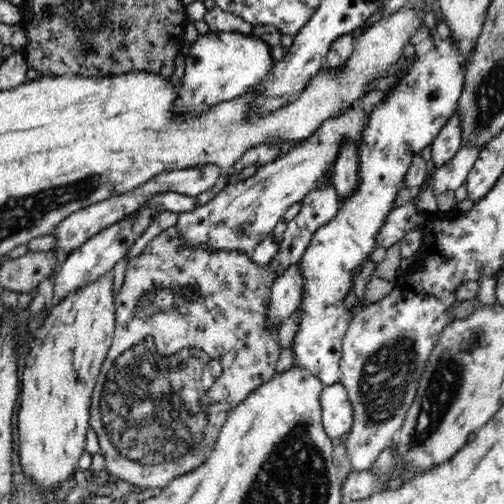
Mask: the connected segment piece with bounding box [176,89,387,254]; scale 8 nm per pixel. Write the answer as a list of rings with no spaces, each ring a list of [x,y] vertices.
[[[377,89],[370,92],[341,116],[326,120],[311,136],[290,148],[287,154],[260,166],[251,177],[226,185],[204,206],[192,212],[180,213],[176,226],[186,239],[186,245],[202,243],[216,249],[240,248],[252,254],[259,238],[272,231],[293,204],[302,202],[308,192],[322,190],[322,178],[333,176],[334,162],[349,141],[356,153],[360,153],[364,128],[368,126],[373,111],[386,100],[387,92]]]

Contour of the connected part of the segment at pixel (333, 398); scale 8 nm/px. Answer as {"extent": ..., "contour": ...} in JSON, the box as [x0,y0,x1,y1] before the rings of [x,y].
{"extent":[322,382,354,438],"contour":[[[340,382],[324,386],[322,396],[322,424],[330,438],[340,438],[354,424],[354,407],[348,389]]]}

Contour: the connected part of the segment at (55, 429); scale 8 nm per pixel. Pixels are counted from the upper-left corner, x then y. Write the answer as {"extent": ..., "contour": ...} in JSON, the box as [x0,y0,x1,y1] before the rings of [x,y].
{"extent":[18,271,116,486],"contour":[[[106,271],[101,274],[95,281],[91,280],[87,282],[84,286],[76,288],[74,292],[65,294],[63,299],[60,299],[48,312],[46,316],[43,316],[42,326],[38,326],[38,331],[36,332],[34,342],[29,348],[28,360],[24,366],[24,371],[22,372],[22,388],[21,388],[21,402],[20,409],[18,410],[18,428],[19,428],[19,446],[20,446],[20,458],[24,460],[22,464],[26,466],[26,472],[32,474],[40,486],[58,486],[58,482],[62,482],[64,478],[70,476],[77,465],[78,458],[82,451],[85,449],[85,442],[87,439],[87,432],[91,428],[89,425],[90,418],[90,405],[92,398],[92,391],[97,379],[100,374],[101,366],[106,356],[108,355],[109,348],[111,346],[112,338],[115,332],[116,326],[116,292],[114,291],[114,271]]]}

